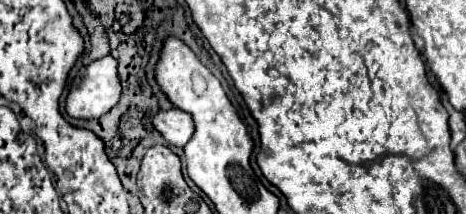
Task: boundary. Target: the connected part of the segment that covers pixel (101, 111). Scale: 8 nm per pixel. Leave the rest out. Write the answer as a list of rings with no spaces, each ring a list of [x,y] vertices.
[[[108,55],[82,67],[80,81],[72,85],[66,97],[66,113],[70,117],[98,119],[118,103],[122,87],[116,65],[118,63]]]

